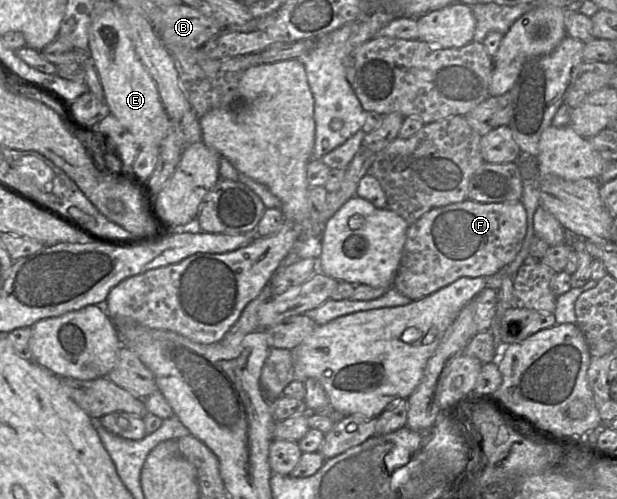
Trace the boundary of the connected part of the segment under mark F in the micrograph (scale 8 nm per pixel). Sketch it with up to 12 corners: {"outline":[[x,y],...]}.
{"outline":[[466,199],[409,225],[393,286],[416,301],[515,259],[521,201]]}

